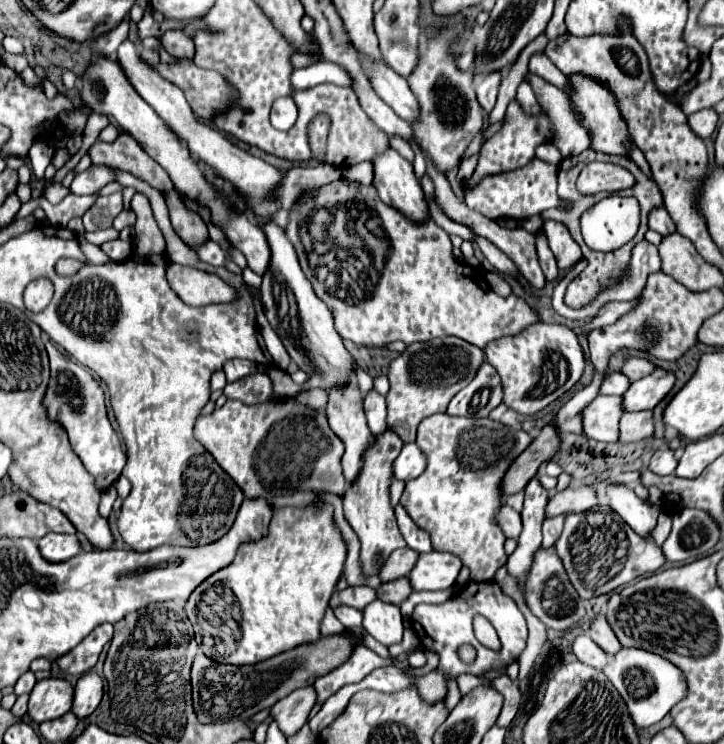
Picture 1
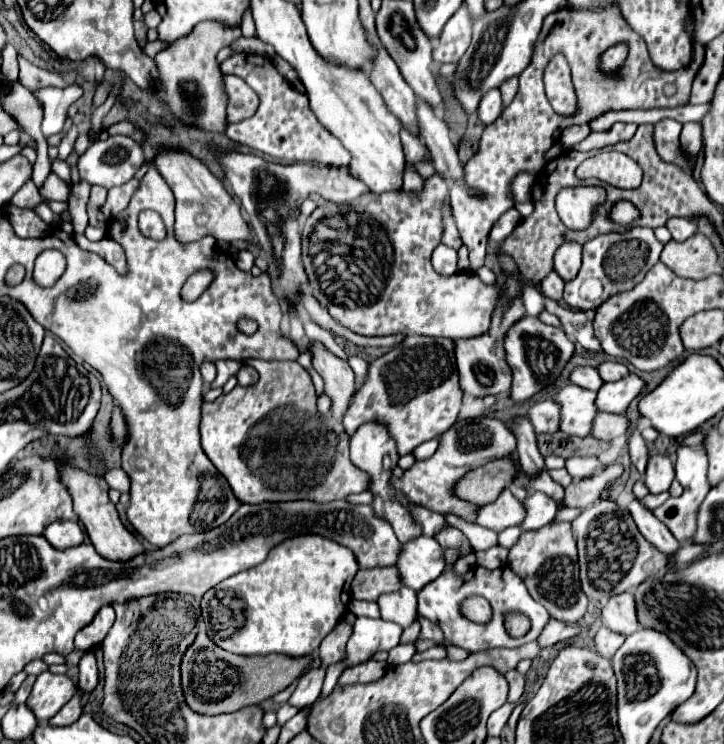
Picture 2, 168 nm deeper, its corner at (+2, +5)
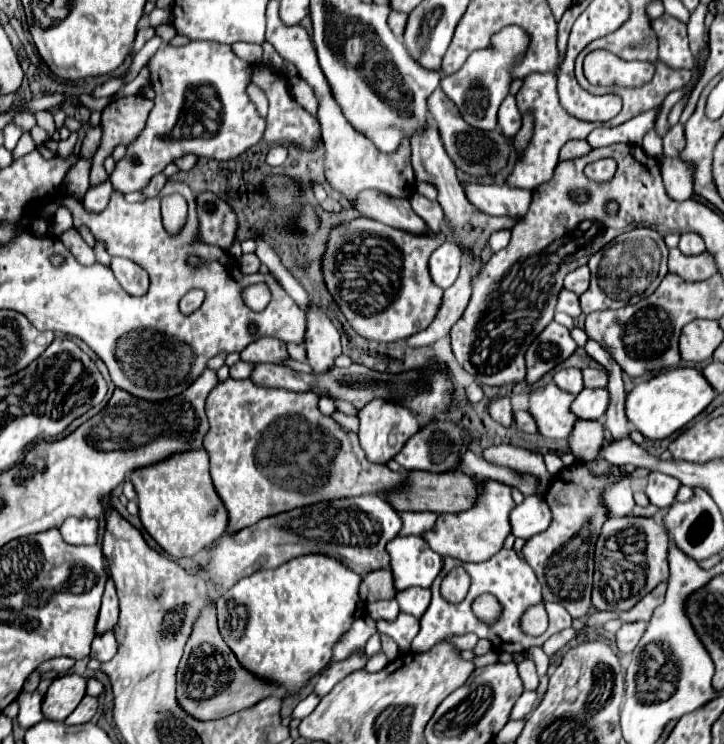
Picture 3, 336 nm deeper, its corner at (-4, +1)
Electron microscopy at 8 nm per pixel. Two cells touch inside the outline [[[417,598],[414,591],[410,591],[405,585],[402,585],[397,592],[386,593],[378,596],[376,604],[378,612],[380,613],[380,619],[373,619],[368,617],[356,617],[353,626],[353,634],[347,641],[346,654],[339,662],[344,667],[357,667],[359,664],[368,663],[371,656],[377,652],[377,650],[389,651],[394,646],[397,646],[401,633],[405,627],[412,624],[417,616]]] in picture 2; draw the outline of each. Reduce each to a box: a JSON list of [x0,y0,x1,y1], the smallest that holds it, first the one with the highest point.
[[376,585,418,629],[339,617,403,667]]

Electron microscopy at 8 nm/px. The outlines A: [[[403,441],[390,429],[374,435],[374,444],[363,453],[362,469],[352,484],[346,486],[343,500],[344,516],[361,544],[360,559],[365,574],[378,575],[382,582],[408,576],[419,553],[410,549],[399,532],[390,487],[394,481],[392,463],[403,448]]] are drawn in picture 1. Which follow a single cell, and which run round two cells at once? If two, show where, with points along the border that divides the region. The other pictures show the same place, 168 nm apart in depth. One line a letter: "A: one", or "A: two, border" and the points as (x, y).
A: two, border (406, 546), (396, 548), (381, 564), (378, 574)

